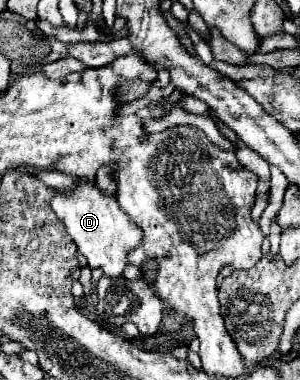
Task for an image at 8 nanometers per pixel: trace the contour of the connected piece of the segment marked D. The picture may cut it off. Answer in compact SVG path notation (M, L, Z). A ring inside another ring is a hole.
M75 179L75 191L59 191L53 197L51 209L63 221L69 237L75 241L77 249L87 257L91 269L99 267L107 277L119 277L127 265L127 255L141 245L141 227L137 227L117 205L115 195L103 195L95 183Z

